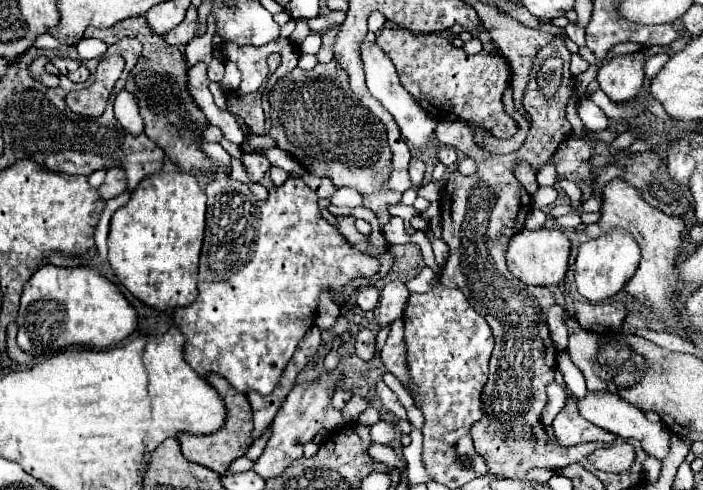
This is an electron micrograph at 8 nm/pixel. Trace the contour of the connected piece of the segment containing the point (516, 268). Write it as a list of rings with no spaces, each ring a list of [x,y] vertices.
[[[540,228],[540,230],[522,230],[512,238],[506,260],[508,260],[508,270],[524,284],[532,286],[552,286],[560,284],[566,278],[568,270],[568,256],[570,256],[570,240],[562,230],[550,230],[550,228]]]

